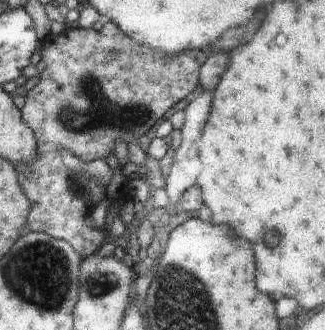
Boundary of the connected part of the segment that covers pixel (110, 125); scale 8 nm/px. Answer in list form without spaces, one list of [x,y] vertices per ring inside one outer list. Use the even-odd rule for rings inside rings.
[[[108,21],[102,27],[100,31],[95,31],[93,28],[84,29],[83,27],[74,27],[74,29],[65,29],[61,33],[49,32],[46,37],[38,45],[38,50],[42,59],[42,63],[45,65],[44,71],[40,74],[40,80],[36,83],[35,87],[32,87],[27,92],[22,92],[25,96],[25,105],[22,108],[24,120],[33,129],[33,133],[36,135],[37,140],[37,151],[36,157],[33,160],[27,161],[26,163],[20,163],[18,165],[18,173],[22,173],[22,185],[26,185],[26,193],[30,193],[30,201],[34,201],[34,213],[30,213],[30,231],[44,231],[44,233],[50,233],[53,238],[64,240],[69,242],[71,246],[78,253],[81,253],[84,257],[93,254],[104,241],[106,241],[106,233],[102,231],[102,228],[96,229],[92,225],[92,205],[90,198],[83,194],[75,185],[74,178],[71,175],[71,171],[62,162],[62,156],[58,151],[58,147],[65,147],[66,151],[70,151],[74,156],[80,156],[82,160],[92,161],[97,158],[106,158],[106,155],[112,153],[112,149],[116,147],[116,141],[124,141],[128,144],[131,141],[136,141],[140,135],[144,135],[150,127],[154,127],[158,123],[160,117],[164,117],[164,113],[176,105],[176,101],[182,101],[184,97],[188,97],[194,87],[198,85],[199,75],[198,69],[201,69],[202,63],[206,60],[206,55],[198,49],[188,48],[182,52],[174,53],[174,55],[168,55],[168,53],[162,53],[156,49],[146,47],[146,45],[140,45],[136,41],[132,41],[128,35],[126,35],[120,27],[114,21]]]

